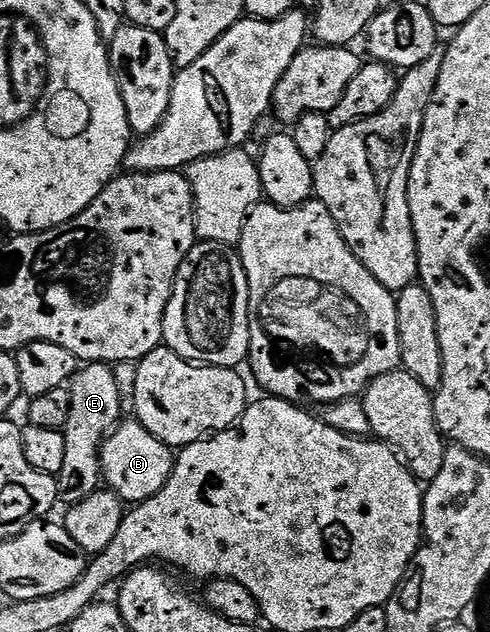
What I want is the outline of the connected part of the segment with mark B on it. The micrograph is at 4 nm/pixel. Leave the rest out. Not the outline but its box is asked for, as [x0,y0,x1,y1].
[101,419,175,506]

